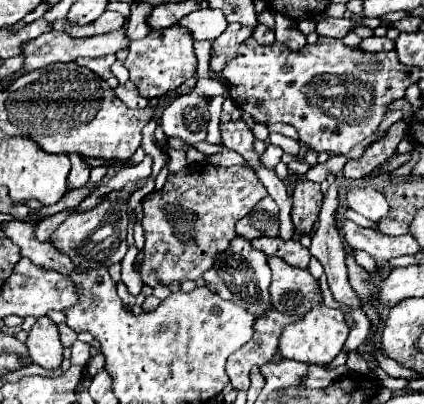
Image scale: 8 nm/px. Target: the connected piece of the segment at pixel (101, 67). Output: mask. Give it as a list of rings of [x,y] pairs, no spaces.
[[[107,55],[107,57],[99,57],[99,59],[87,59],[87,57],[81,57],[75,61],[77,65],[83,65],[83,67],[89,67],[93,73],[97,73],[101,79],[105,79],[113,89],[119,85],[119,81],[113,77],[111,73],[111,65],[115,63],[115,57],[113,55]]]

